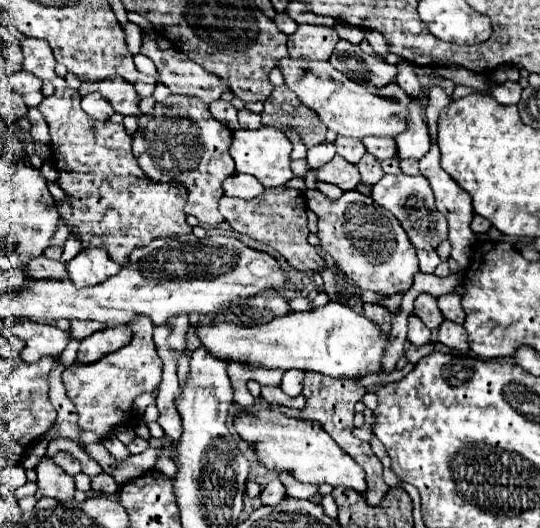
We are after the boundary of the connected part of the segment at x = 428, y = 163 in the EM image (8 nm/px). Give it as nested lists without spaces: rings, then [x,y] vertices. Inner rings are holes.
[[[431,143],[429,153],[419,161],[419,169],[421,169],[421,175],[429,181],[431,189],[433,189],[433,193],[435,193],[435,201],[437,201],[439,211],[445,215],[445,219],[447,219],[447,223],[449,223],[449,241],[451,244],[450,257],[457,261],[461,269],[466,270],[471,263],[472,255],[476,249],[473,244],[477,244],[475,233],[473,233],[471,227],[469,227],[469,225],[471,225],[471,219],[473,219],[471,197],[467,195],[467,191],[463,191],[463,189],[441,169],[441,165],[439,165],[439,147],[437,147],[437,143]]]

